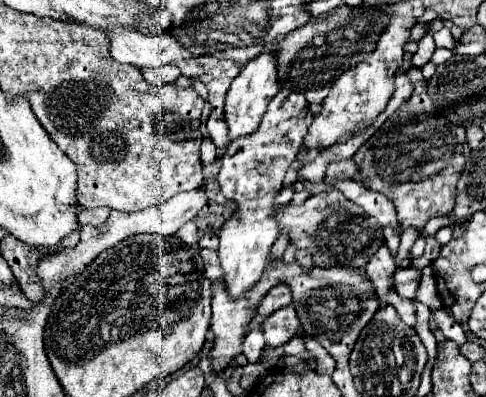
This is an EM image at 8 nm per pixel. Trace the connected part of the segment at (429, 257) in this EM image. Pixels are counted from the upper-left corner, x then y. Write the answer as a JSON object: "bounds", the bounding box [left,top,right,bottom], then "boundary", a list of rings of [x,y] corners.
{"bounds":[414,236,440,270],"boundary":[[[428,236],[426,238],[426,250],[424,250],[422,258],[416,258],[414,266],[420,268],[420,270],[426,268],[426,266],[430,266],[438,258],[438,254],[440,254],[440,246],[436,246],[436,238],[434,236]]]}

